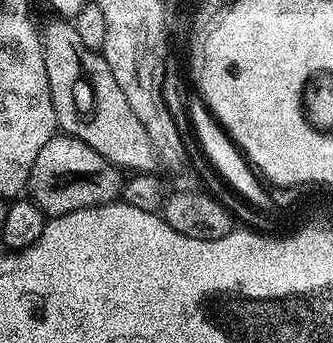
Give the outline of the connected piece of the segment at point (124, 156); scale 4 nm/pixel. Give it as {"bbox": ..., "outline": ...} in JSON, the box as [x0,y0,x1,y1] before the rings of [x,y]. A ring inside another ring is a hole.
{"bbox":[41,16,157,172],"outline":[[[51,16],[47,23],[42,23],[41,37],[43,55],[45,56],[45,72],[49,76],[49,92],[53,96],[55,121],[64,135],[81,140],[93,148],[93,152],[101,152],[105,160],[127,172],[147,172],[156,165],[157,155],[151,148],[149,136],[145,136],[145,128],[129,108],[129,100],[125,100],[125,92],[113,78],[109,64],[98,50],[90,50],[81,42],[74,21],[64,20],[59,16]]]}

